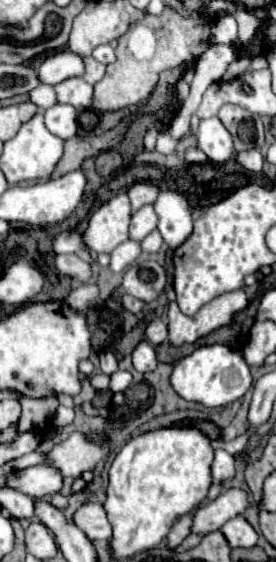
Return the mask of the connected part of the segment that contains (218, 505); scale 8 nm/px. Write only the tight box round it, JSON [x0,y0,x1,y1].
[192,487,250,535]

